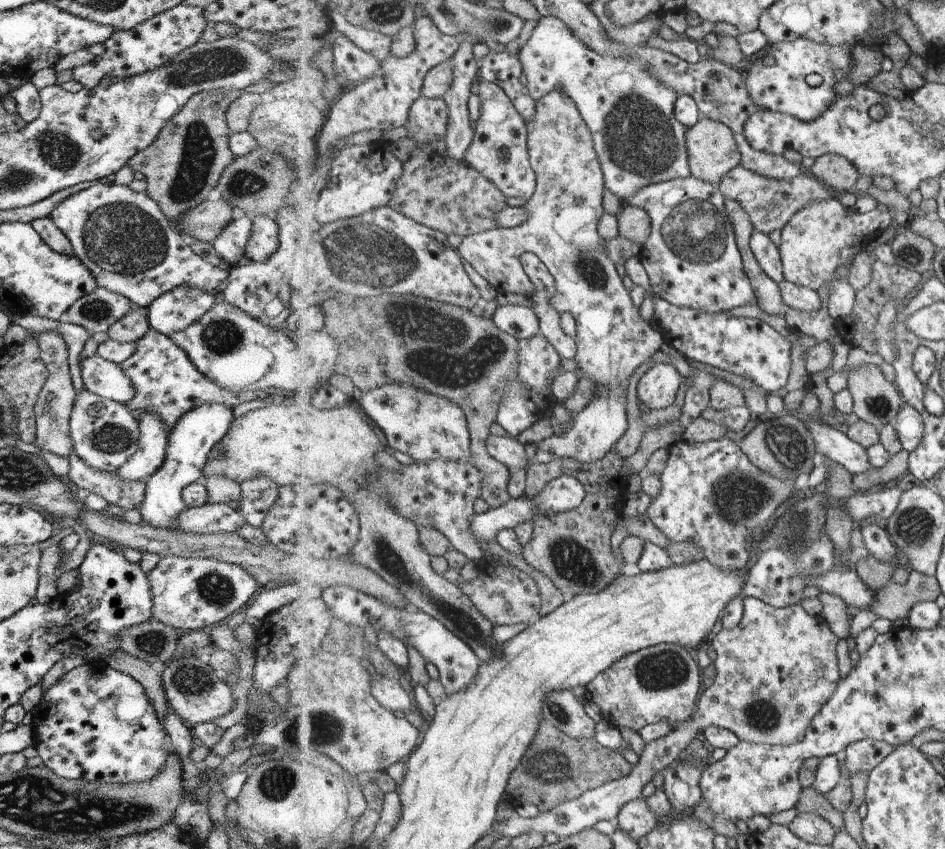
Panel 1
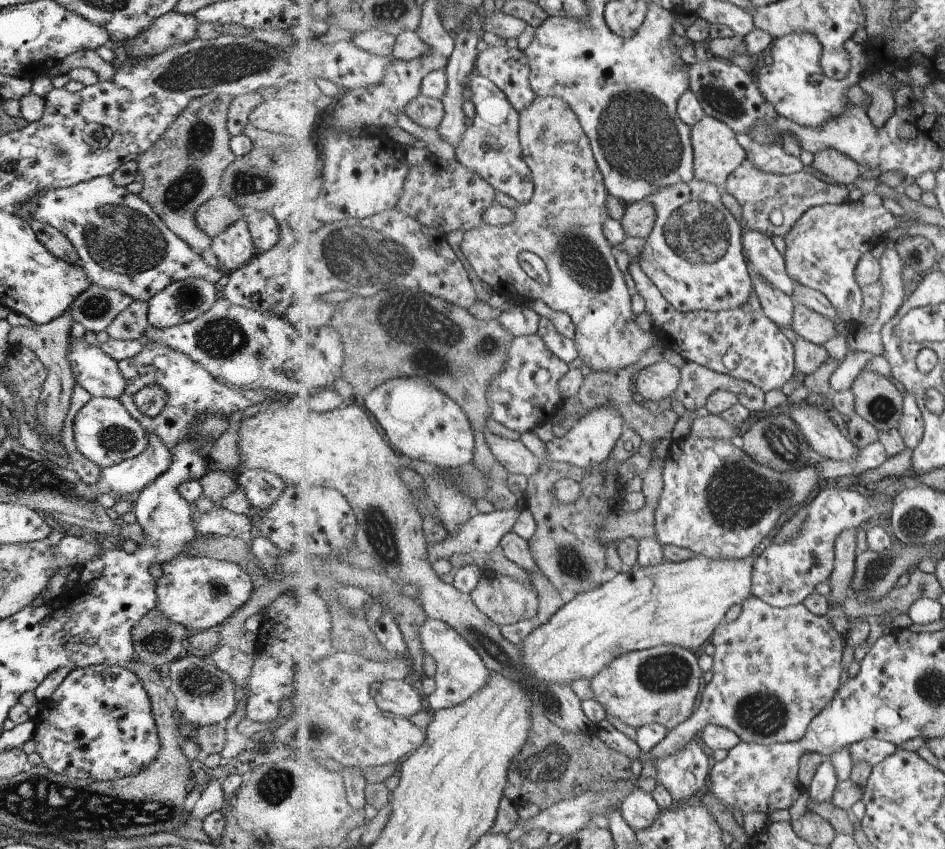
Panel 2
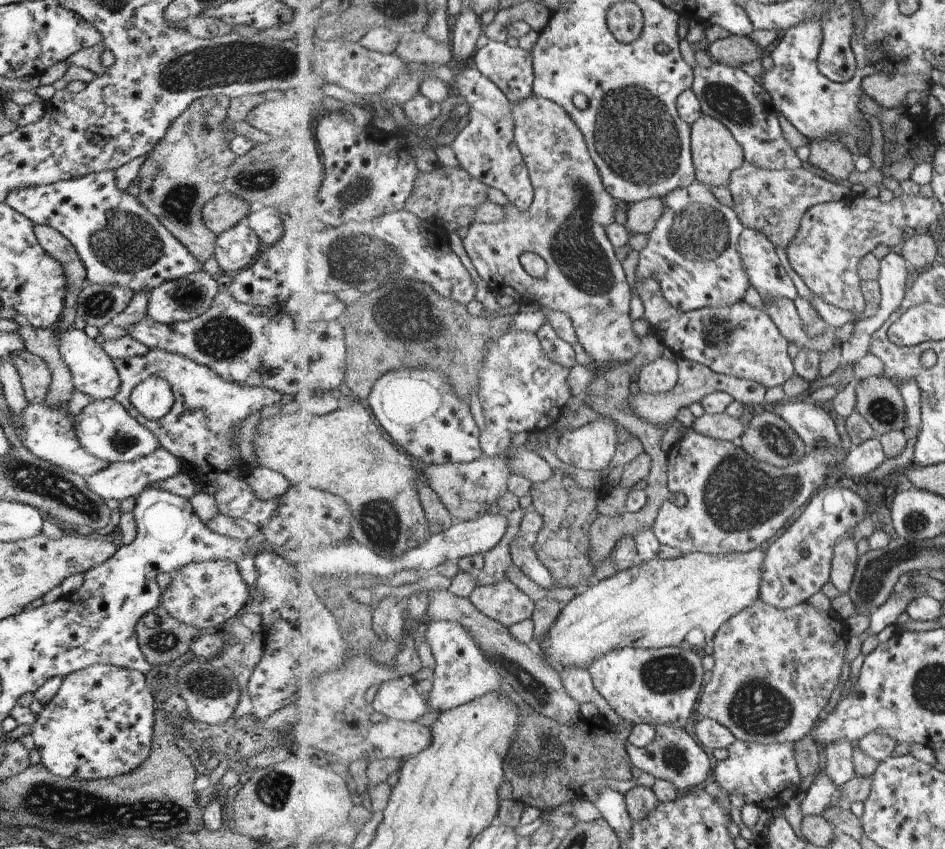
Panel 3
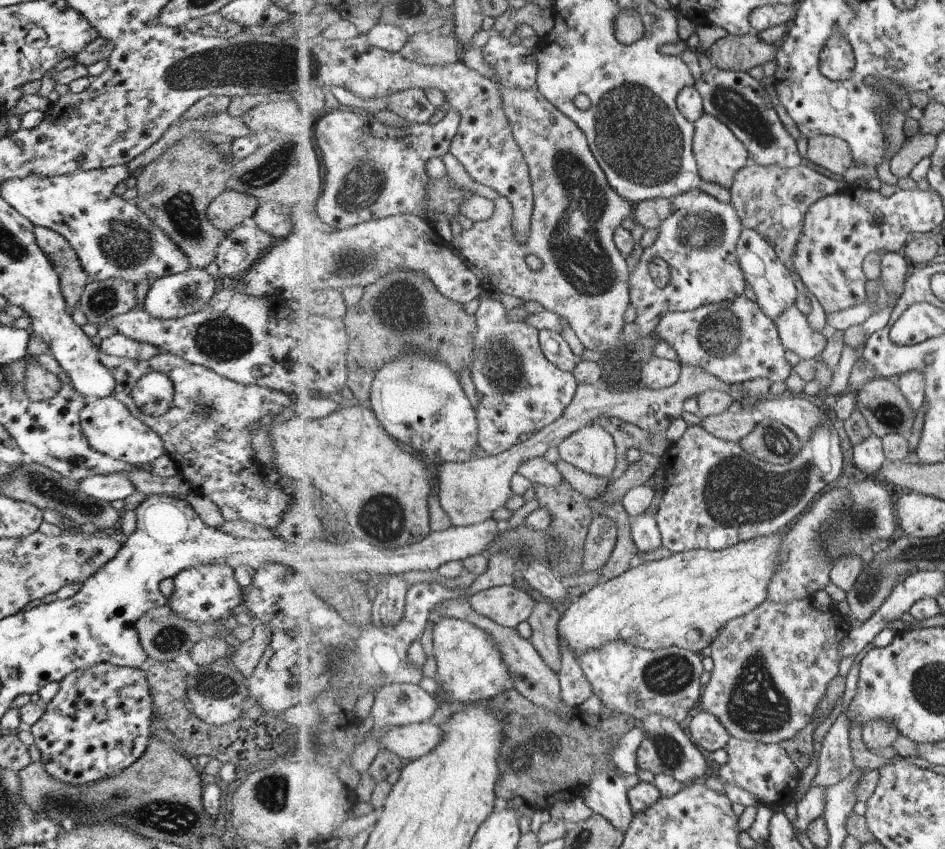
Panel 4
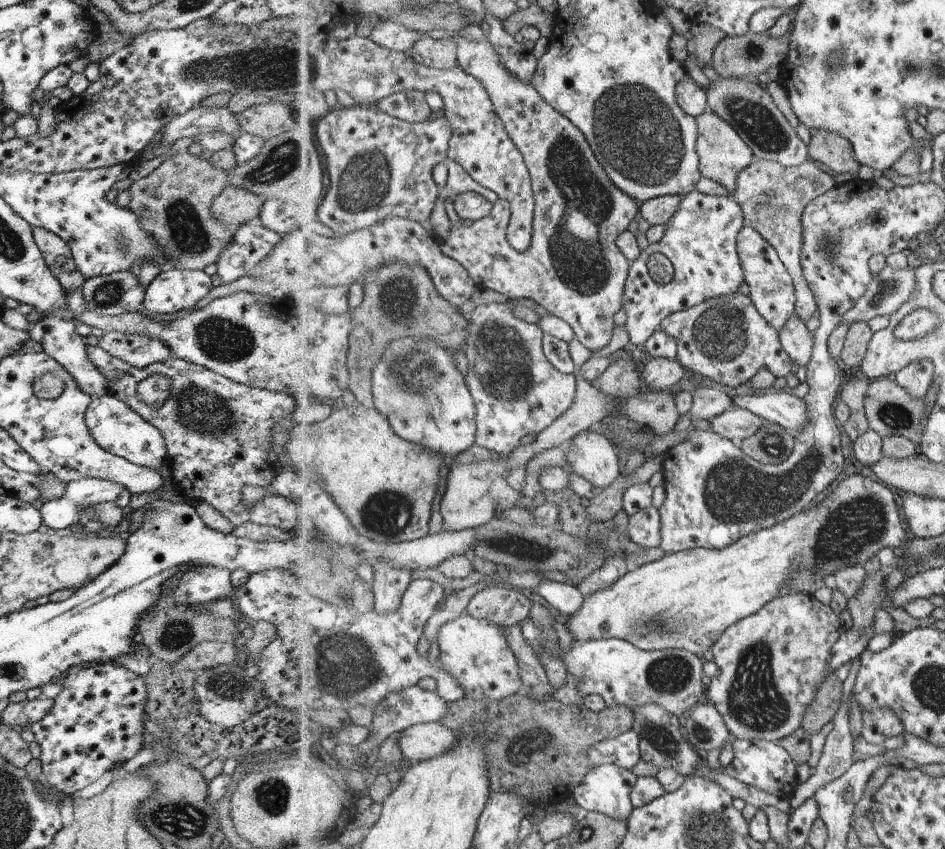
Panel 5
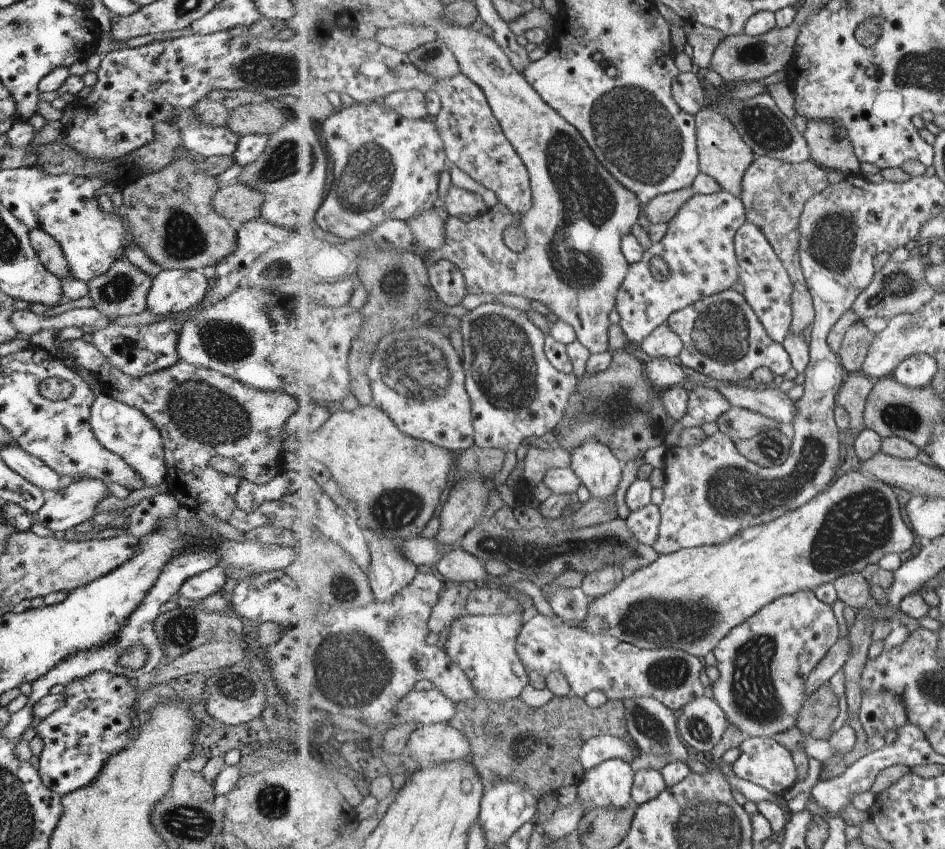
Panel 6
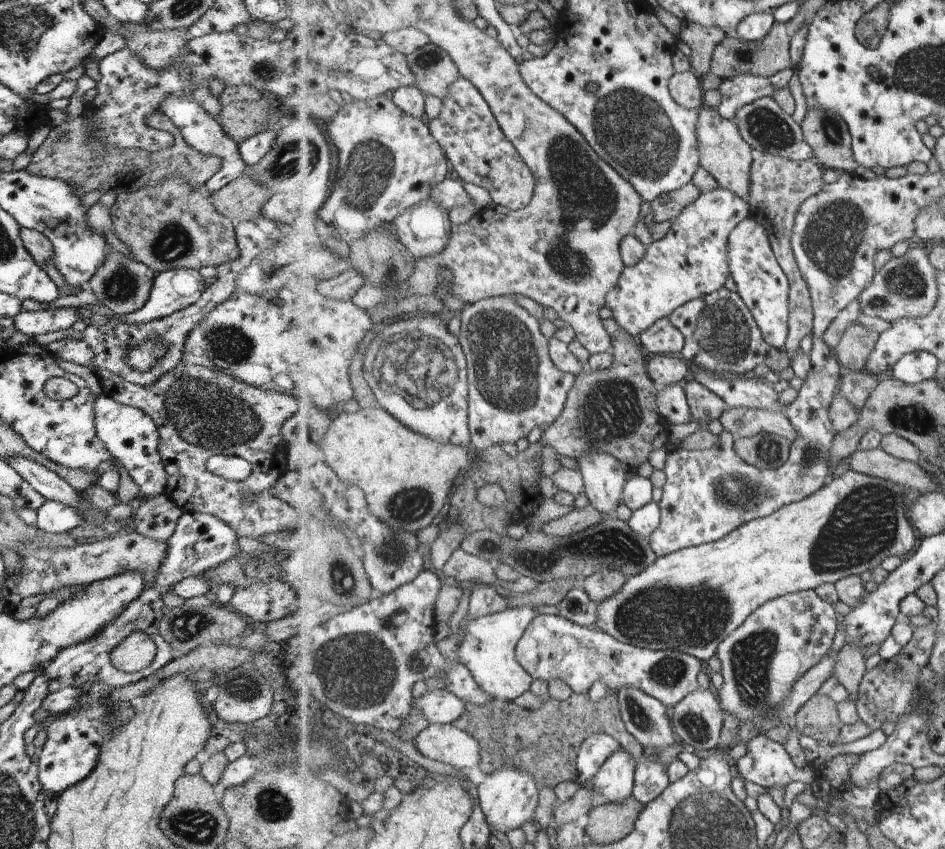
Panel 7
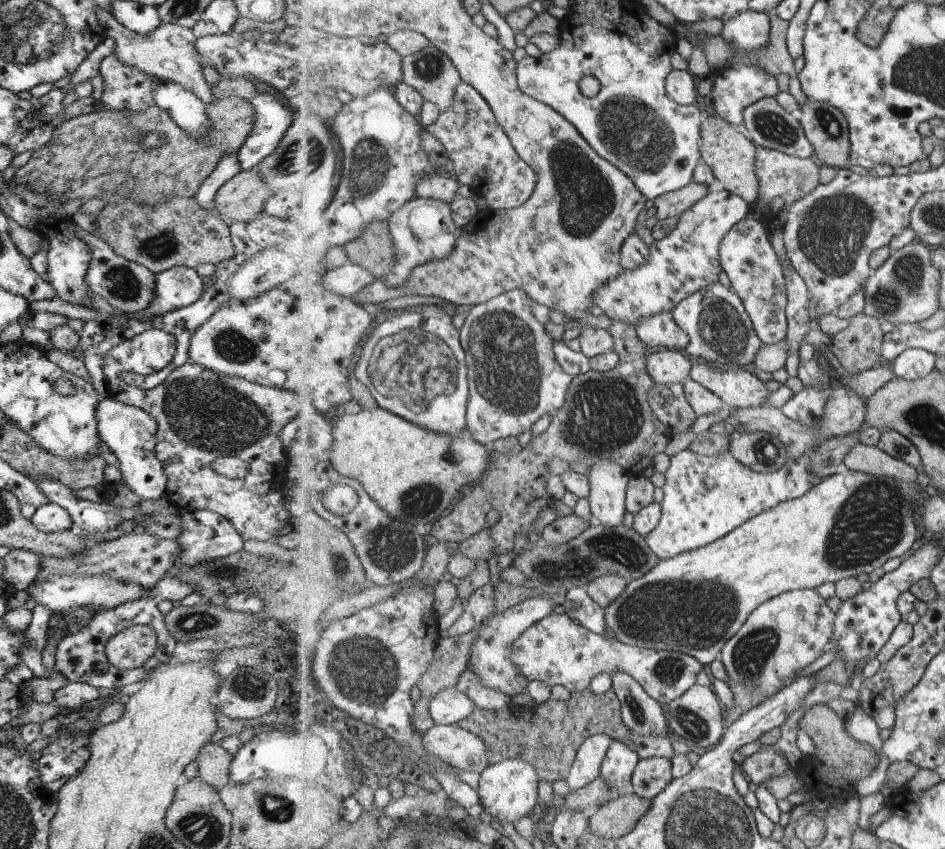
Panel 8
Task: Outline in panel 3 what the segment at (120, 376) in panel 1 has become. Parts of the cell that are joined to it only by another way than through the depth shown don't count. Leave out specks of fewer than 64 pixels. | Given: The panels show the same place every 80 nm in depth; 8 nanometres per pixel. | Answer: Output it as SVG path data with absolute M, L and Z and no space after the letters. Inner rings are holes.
M73 326L57 335L60 336L58 344L60 358L70 372L74 391L88 394L92 399L113 399L120 389L120 378L112 359L103 352L102 346Z

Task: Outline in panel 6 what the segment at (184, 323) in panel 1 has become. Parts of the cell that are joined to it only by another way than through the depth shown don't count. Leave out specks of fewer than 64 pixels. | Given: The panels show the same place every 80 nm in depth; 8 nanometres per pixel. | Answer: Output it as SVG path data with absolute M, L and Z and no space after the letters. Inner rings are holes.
M159 269L151 279L144 303L155 316L183 311L201 301L209 289L200 270Z

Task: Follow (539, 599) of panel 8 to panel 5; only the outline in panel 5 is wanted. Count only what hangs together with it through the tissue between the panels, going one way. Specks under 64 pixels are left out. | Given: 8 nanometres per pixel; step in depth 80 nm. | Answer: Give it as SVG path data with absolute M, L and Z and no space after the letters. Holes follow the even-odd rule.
M467 613L462 614L455 620L446 622L439 631L438 644L442 662L442 667L447 672L452 673L461 681L462 687L466 689L464 694L473 700L503 700L507 696L513 696L515 692L519 692L522 687L522 678L520 676L519 663L516 656L511 650L509 641L506 639L507 627L498 625L485 619L478 619Z

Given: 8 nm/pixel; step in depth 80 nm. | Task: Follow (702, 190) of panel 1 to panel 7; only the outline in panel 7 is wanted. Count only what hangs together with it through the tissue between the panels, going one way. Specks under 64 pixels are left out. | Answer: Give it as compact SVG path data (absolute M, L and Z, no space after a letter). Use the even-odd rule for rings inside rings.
M719 186L711 192L703 193L694 203L684 208L677 219L672 221L671 228L661 240L648 245L645 256L635 266L626 267L619 282L607 295L607 307L613 318L630 335L638 341L642 332L651 328L658 320L669 318L685 303L702 296L707 296L725 286L732 277L730 269L730 234L745 219L750 218L751 208L748 201L734 192Z

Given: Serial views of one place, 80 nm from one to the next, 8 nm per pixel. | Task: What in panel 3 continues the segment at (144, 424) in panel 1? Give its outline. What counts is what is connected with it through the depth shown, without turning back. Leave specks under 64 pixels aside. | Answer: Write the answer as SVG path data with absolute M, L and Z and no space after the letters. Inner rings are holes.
M159 446L155 451L134 461L119 461L109 463L106 467L84 478L89 491L98 495L103 501L107 499L123 500L123 498L136 497L145 487L157 481L175 476L181 470L181 460Z

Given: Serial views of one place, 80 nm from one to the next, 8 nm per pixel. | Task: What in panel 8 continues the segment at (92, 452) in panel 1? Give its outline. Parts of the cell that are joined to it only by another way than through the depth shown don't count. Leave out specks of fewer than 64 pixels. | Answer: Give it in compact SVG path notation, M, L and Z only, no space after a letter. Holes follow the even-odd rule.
M106 395L99 398L95 413L96 435L117 458L121 480L125 486L141 500L159 499L163 496L166 490L166 478L162 465L153 452L156 444L155 420L143 410L112 400Z

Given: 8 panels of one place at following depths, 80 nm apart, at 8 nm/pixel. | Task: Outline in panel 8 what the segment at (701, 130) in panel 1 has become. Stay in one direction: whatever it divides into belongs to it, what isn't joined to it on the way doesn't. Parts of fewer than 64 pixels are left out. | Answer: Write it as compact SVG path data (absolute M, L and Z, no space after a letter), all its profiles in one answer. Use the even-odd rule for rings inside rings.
M717 114L704 117L702 136L702 161L712 168L714 176L718 179L718 186L730 194L741 196L751 205L757 204L760 199L760 183L756 172L758 146L749 138L745 138L735 125Z

